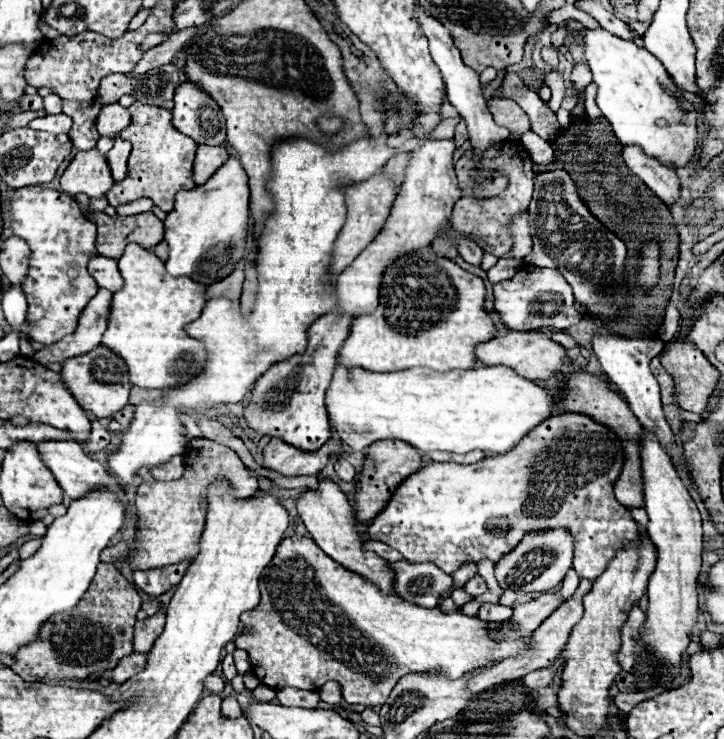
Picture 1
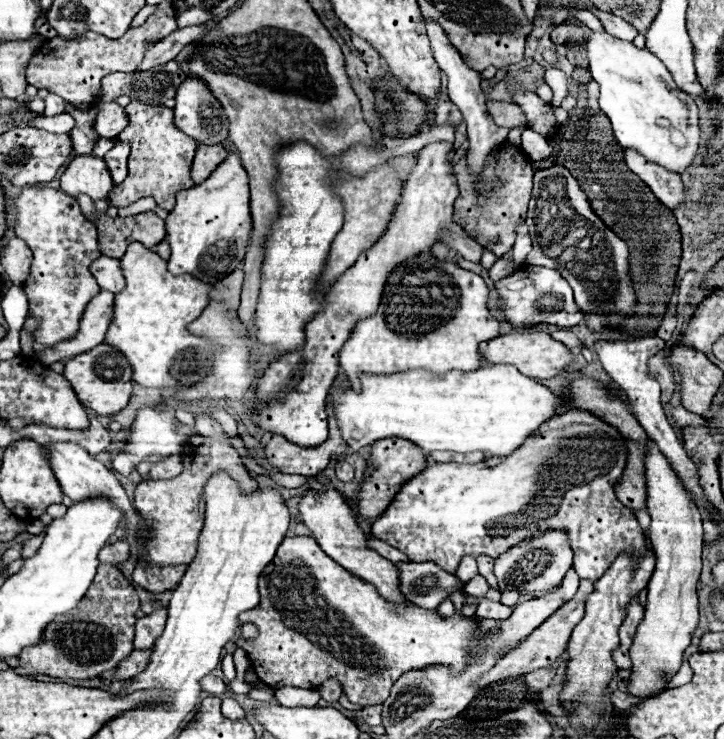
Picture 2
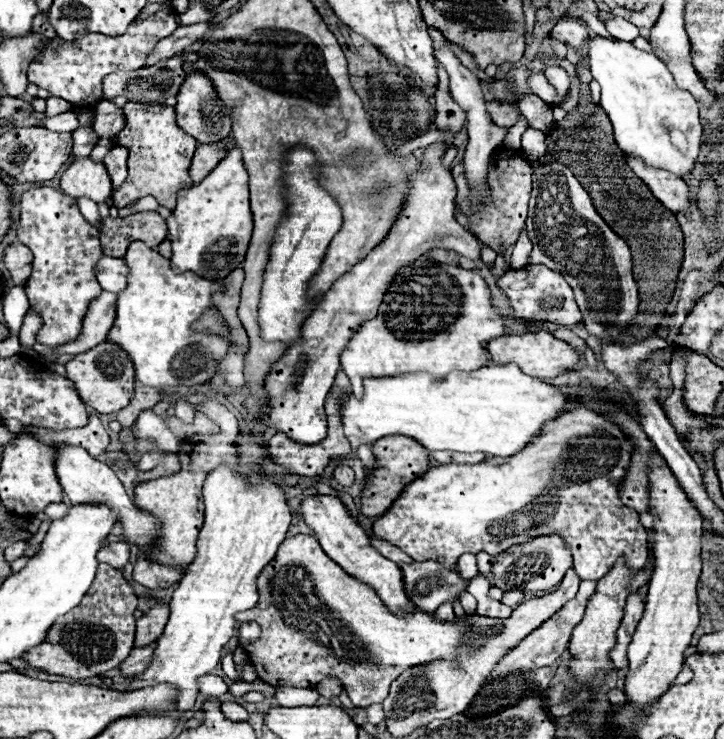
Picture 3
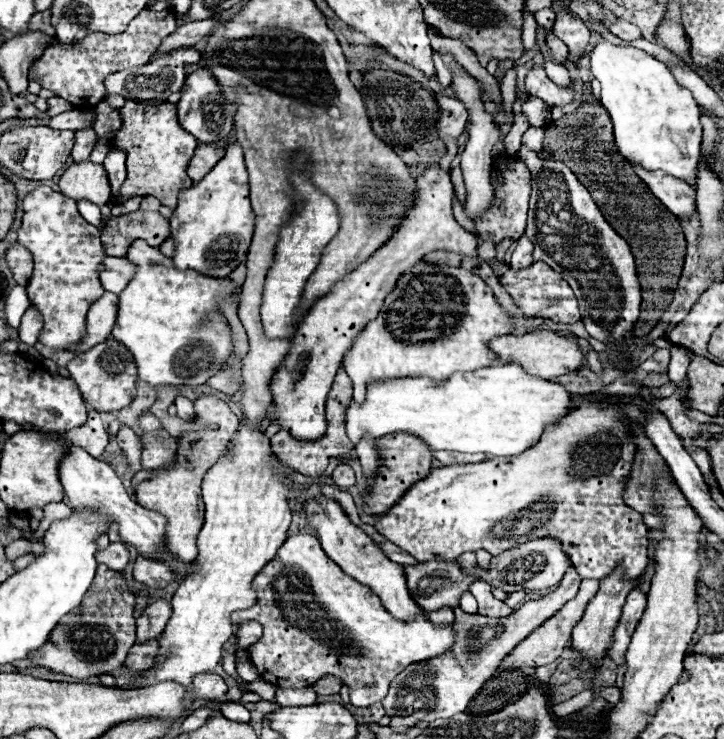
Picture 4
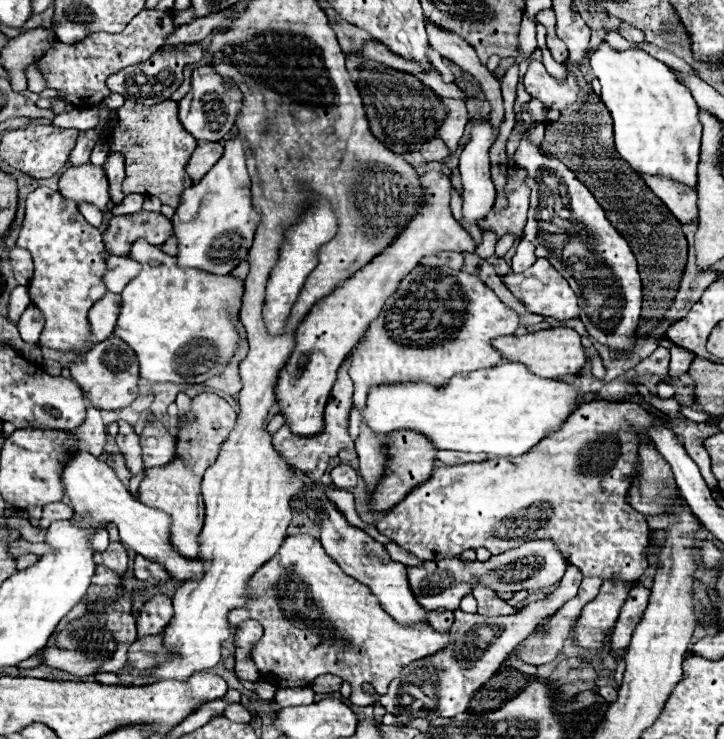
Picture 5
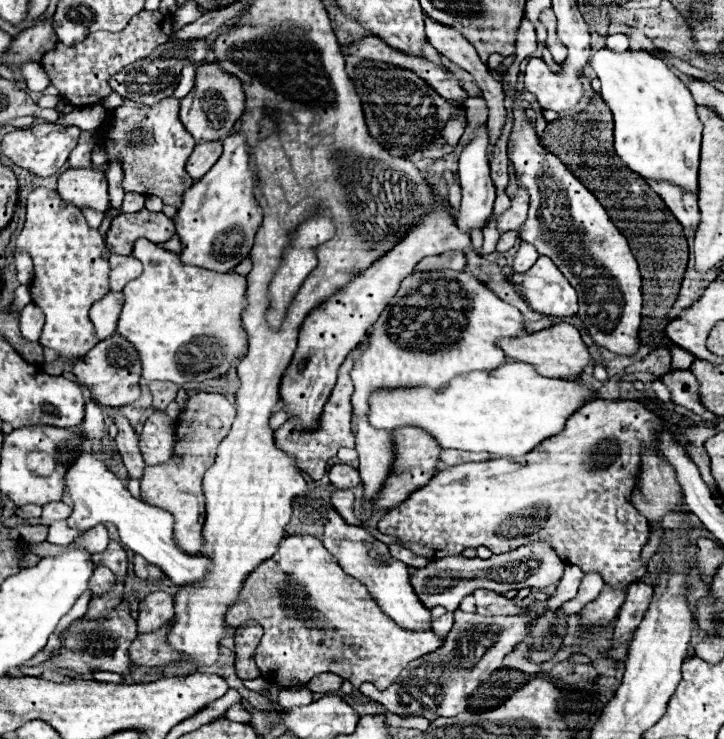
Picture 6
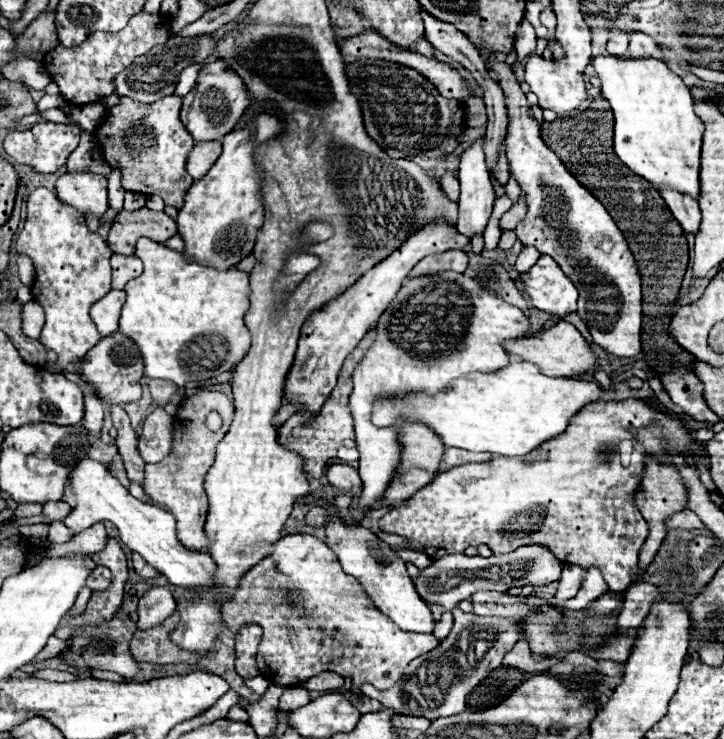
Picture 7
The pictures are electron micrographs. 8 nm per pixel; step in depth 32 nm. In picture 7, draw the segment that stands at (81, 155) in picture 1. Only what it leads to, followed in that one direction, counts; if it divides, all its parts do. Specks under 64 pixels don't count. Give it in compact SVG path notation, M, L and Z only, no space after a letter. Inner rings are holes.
M66 172L56 182L58 198L80 212L104 214L108 210L106 178L94 172Z

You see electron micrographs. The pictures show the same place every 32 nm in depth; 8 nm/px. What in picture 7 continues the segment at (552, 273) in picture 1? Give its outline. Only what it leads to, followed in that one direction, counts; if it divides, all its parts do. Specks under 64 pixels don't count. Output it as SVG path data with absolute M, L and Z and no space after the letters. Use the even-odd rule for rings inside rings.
M540 256L528 272L514 276L514 280L520 282L522 292L530 296L532 308L556 316L576 312L578 290L550 256Z

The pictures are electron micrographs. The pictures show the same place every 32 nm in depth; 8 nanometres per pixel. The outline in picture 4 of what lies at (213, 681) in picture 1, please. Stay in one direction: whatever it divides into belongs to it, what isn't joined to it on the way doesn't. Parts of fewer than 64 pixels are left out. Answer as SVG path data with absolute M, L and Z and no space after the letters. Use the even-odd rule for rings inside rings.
M200 674L194 678L196 700L220 700L228 692L226 682L216 674Z

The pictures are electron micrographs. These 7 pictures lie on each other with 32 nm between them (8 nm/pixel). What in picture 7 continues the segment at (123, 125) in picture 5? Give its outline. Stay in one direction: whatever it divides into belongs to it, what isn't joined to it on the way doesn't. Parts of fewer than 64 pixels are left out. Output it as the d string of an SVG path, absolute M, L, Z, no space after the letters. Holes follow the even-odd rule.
M120 96L120 104L108 110L104 124L96 130L104 160L122 170L122 186L128 192L156 194L174 208L184 204L184 194L194 184L186 172L186 158L196 142L180 122L180 108L180 96L164 96L154 104L140 104Z

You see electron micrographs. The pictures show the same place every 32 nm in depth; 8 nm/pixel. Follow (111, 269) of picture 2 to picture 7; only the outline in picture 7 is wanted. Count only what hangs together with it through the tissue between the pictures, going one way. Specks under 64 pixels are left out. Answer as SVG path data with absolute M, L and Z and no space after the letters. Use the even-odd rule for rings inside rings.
M112 254L112 290L122 290L128 280L142 274L142 260L136 256L124 256L124 254Z

